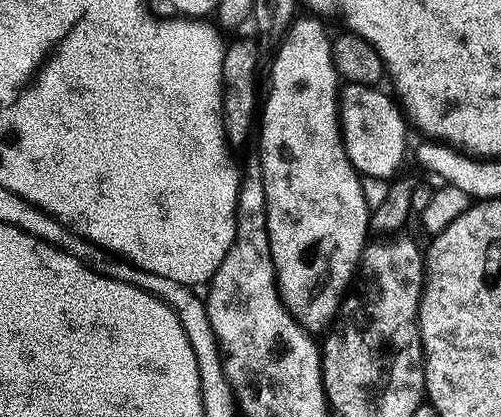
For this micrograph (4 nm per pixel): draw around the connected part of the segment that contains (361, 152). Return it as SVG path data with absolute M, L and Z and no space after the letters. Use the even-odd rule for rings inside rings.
M346 82L338 95L338 120L342 131L342 146L348 160L359 175L383 180L398 172L398 165L406 154L407 123L395 99L387 94L378 86Z

